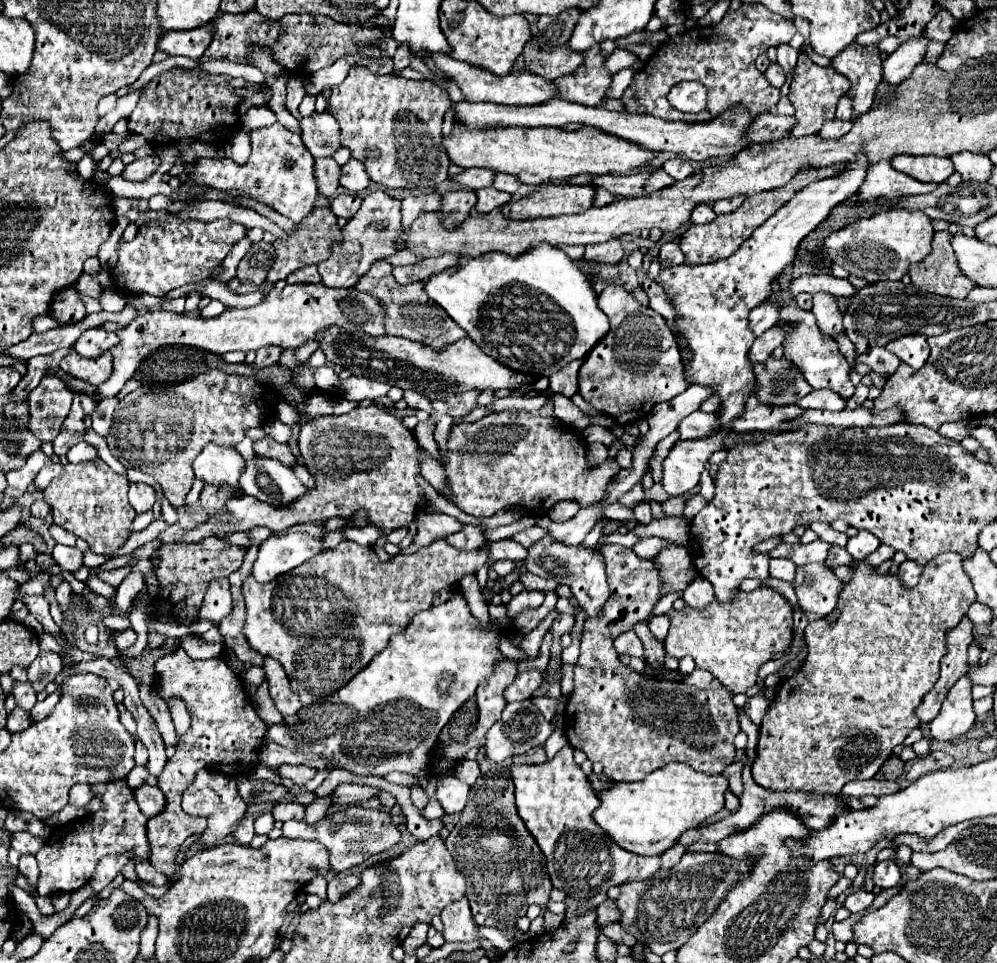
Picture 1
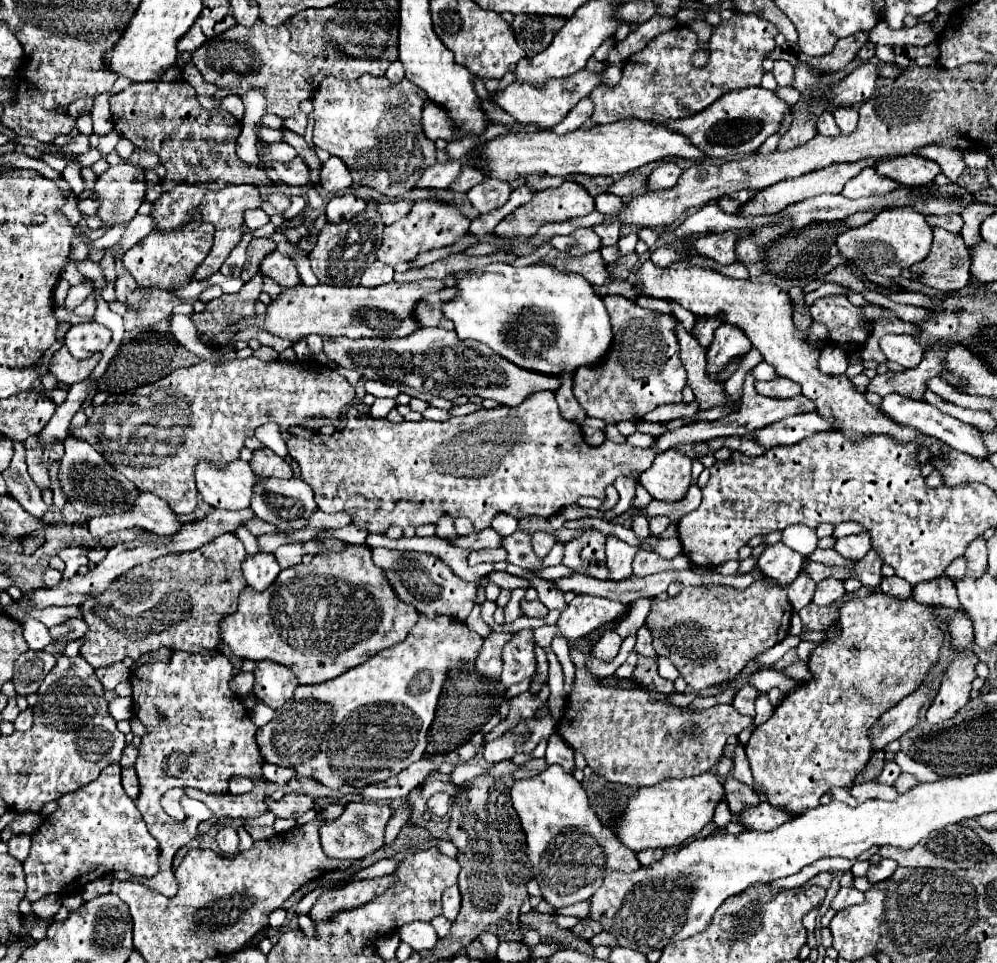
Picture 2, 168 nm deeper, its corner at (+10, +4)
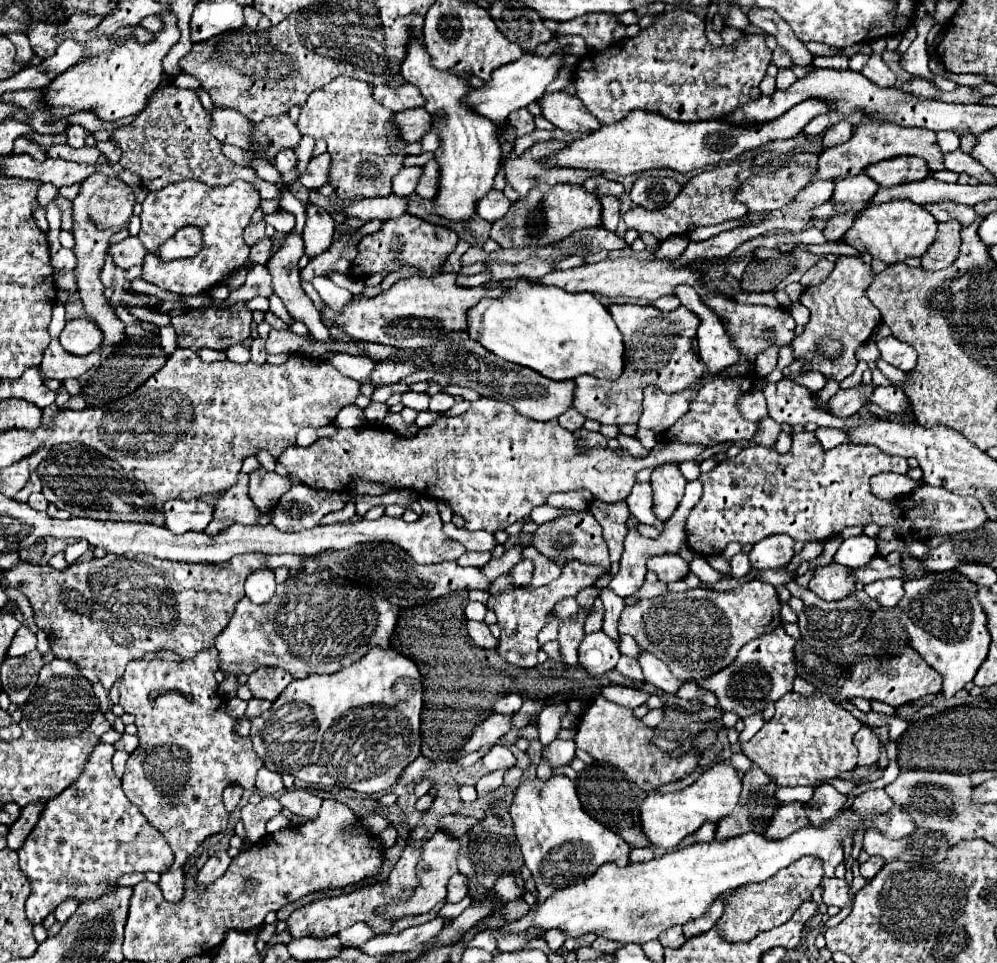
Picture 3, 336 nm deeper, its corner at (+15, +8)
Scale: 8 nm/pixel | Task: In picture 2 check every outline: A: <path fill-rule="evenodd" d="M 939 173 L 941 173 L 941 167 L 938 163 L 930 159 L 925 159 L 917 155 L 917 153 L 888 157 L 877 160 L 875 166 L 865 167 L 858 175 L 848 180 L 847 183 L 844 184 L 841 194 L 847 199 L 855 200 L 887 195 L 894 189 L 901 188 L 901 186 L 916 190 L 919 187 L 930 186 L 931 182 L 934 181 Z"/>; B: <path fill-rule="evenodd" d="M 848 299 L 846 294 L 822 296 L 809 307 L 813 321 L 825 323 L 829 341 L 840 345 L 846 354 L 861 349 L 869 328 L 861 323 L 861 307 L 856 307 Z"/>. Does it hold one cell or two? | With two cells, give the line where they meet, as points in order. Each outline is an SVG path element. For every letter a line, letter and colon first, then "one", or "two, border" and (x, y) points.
A: two, border (875, 166), (874, 168), (880, 174), (888, 176), (901, 185)
B: one

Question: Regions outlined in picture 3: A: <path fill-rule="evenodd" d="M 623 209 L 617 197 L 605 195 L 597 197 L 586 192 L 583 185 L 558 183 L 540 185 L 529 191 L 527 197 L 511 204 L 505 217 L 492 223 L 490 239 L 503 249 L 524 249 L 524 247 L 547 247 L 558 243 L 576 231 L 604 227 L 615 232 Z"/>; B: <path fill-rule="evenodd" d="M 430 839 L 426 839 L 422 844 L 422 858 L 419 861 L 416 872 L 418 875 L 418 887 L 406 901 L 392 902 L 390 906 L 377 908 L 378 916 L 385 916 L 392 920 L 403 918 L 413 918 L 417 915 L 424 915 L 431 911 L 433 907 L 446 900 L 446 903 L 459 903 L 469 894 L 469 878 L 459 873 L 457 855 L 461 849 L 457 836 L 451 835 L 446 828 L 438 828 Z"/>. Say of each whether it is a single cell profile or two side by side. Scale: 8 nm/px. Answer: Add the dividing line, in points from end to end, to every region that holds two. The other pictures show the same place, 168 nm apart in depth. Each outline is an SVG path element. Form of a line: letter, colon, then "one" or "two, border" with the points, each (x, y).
A: two, border (600, 198), (601, 212), (602, 226)
B: two, border (459, 874), (456, 873), (449, 879), (446, 886), (446, 899)

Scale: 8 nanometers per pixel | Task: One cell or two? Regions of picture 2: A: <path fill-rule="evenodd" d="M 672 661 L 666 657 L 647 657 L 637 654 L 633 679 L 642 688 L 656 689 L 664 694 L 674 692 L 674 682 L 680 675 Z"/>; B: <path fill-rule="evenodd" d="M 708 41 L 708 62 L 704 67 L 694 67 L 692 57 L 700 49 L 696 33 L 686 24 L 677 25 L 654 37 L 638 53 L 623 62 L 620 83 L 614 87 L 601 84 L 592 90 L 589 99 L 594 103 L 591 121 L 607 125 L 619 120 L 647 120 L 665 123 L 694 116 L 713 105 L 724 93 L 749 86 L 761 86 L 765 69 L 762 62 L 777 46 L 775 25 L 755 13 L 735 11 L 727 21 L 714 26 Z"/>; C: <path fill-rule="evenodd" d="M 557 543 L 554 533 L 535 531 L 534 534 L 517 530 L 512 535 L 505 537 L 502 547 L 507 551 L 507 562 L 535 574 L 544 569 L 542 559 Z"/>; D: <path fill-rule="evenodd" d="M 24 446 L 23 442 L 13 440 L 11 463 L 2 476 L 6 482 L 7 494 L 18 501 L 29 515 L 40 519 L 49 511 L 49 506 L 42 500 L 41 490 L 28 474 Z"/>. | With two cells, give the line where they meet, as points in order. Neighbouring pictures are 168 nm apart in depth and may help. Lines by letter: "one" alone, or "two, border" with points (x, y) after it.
A: two, border (657, 657), (657, 672), (663, 678), (672, 681)
B: one
C: two, border (532, 534), (530, 546), (537, 556), (543, 557)
D: one

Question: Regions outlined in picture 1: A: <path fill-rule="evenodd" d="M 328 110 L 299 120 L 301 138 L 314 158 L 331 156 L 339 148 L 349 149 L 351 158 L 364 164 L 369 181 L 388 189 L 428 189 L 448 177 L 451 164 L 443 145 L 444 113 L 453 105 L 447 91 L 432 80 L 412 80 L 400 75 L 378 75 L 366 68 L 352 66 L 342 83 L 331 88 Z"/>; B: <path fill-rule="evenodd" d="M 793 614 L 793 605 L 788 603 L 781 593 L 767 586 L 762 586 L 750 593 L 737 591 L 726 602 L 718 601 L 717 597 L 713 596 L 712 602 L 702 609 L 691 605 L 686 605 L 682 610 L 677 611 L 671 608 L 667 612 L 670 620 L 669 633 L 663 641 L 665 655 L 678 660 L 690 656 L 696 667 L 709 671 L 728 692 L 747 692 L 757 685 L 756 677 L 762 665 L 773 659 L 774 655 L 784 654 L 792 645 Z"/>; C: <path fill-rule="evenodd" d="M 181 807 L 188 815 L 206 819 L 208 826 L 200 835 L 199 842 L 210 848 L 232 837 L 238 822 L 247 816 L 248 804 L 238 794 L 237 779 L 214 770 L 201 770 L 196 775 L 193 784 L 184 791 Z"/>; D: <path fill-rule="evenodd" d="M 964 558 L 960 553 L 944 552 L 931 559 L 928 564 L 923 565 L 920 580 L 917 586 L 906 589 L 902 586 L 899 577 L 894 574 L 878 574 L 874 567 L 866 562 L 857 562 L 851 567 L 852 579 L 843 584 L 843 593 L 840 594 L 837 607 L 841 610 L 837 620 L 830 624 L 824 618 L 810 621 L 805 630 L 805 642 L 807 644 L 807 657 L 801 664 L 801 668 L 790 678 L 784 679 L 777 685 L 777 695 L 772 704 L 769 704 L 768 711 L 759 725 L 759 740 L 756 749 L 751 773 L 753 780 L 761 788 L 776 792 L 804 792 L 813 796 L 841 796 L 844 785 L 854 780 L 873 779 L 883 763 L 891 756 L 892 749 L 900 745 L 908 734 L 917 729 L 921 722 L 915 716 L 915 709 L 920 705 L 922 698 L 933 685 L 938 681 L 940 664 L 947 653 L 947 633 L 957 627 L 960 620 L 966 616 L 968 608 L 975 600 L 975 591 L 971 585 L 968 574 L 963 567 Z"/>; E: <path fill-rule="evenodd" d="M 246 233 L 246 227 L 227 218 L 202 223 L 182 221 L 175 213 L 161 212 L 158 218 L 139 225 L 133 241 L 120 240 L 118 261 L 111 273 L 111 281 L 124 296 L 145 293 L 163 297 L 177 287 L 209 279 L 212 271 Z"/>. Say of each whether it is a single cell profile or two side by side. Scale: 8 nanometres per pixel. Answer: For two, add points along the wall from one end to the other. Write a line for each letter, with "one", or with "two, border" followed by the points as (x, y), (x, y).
A: two, border (327, 111), (338, 126), (338, 143), (341, 147)
B: one
C: one
D: one
E: one

